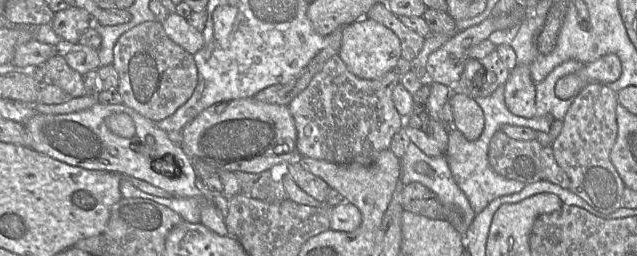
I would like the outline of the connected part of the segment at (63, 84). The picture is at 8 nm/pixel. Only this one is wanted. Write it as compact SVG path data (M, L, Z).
M62 51L39 67L39 76L42 83L56 85L72 98L87 95L83 76L68 65Z

